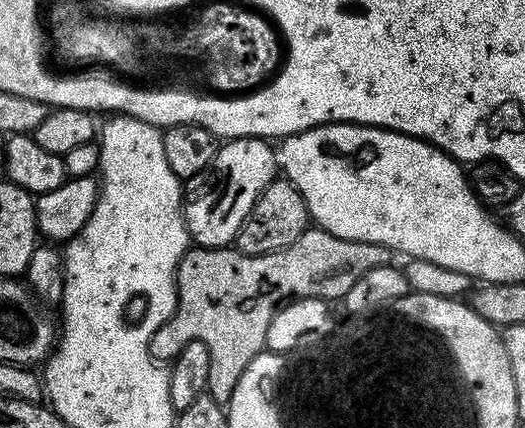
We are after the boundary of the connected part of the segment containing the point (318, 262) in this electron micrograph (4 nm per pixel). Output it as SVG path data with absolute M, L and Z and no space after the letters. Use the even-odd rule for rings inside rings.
M307 228L292 244L267 254L242 254L237 248L225 246L199 246L186 251L178 265L178 303L174 315L150 337L150 354L154 361L166 364L191 342L200 340L208 344L210 371L206 385L209 397L220 404L229 403L232 392L248 364L266 350L268 324L272 316L287 300L299 298L345 299L348 288L377 266L389 266L392 262L391 251L380 244L353 242L332 236L321 228Z

